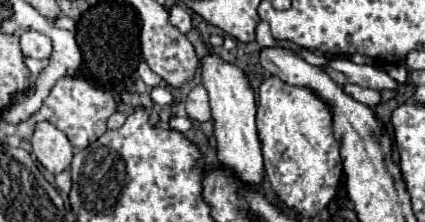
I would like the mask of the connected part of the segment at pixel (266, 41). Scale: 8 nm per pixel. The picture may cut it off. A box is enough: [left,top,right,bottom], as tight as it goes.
[256,21,276,47]

